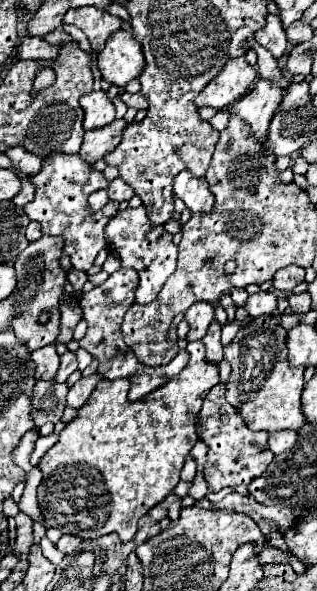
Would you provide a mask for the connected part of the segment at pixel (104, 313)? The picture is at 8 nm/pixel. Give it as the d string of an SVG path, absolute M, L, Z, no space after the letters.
M123 268L115 274L111 274L109 280L105 280L101 286L95 286L91 292L85 292L79 300L79 304L83 308L83 318L89 324L89 330L87 330L85 338L79 342L79 346L85 348L89 354L93 354L93 358L99 360L99 374L103 378L109 378L109 380L127 378L131 382L131 392L129 392L131 400L141 400L149 392L163 386L169 378L175 378L179 374L179 370L183 368L181 364L179 366L169 364L169 366L161 366L161 368L149 368L149 366L141 364L135 358L135 354L127 348L127 344L123 342L121 322L123 322L125 312L135 302L137 282L139 282L137 272L131 270L131 268Z

